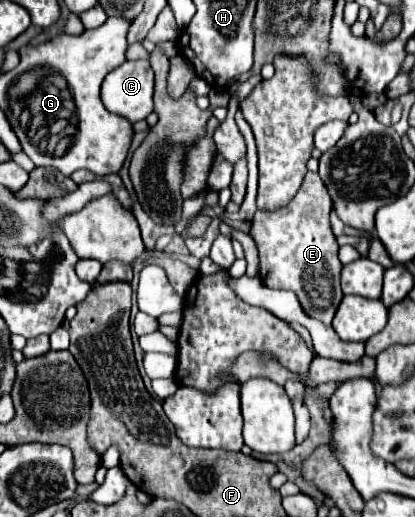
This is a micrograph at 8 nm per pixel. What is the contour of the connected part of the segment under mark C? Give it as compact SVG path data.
M126 60L102 82L104 106L132 124L146 120L146 116L154 110L152 94L154 74L150 62L144 60Z

